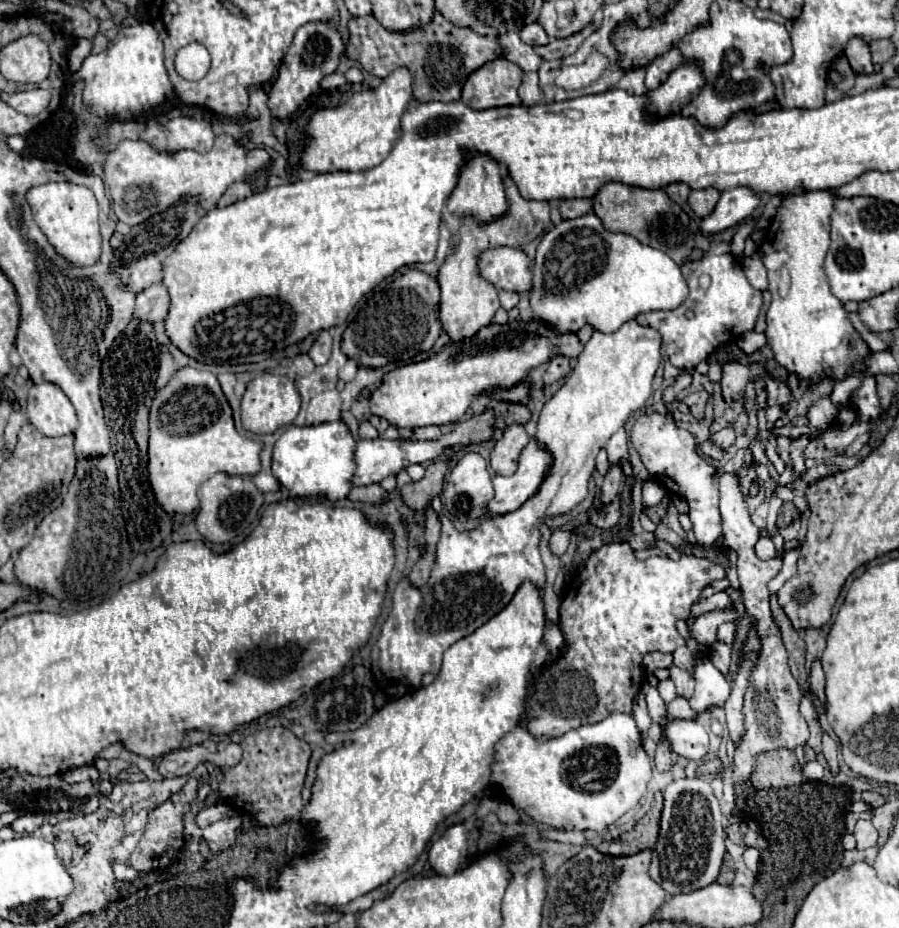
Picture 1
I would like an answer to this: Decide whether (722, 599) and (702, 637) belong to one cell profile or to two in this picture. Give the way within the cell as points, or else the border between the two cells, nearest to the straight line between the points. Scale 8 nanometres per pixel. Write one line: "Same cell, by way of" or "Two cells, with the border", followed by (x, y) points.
Two cells, with the border (695, 618), (699, 617), (699, 615), (702, 615), (703, 613), (708, 613), (709, 611), (725, 609), (725, 607), (734, 606)

